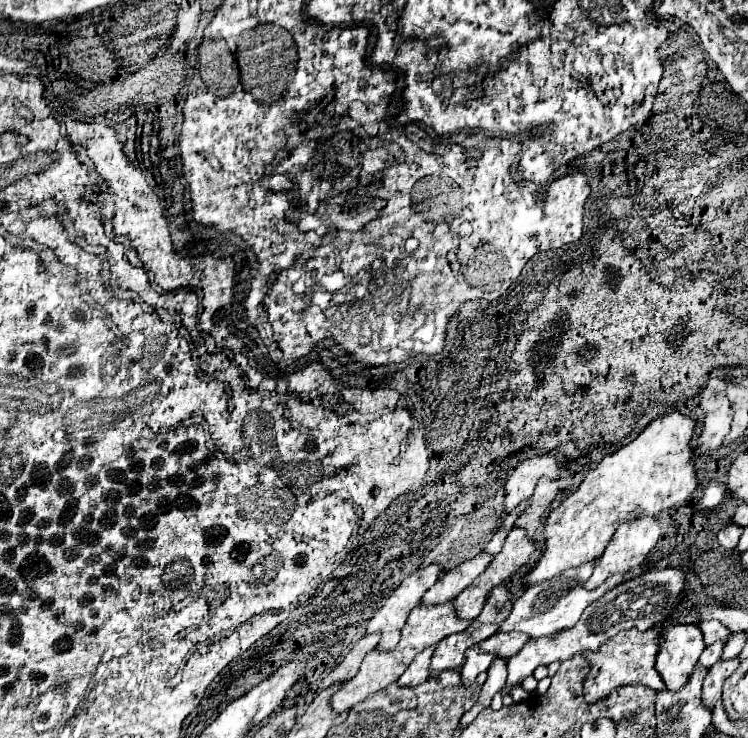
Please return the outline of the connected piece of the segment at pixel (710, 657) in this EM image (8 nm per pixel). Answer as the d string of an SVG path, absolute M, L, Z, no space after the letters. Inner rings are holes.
M724 641L708 645L708 647L704 649L704 653L700 655L698 665L700 665L700 667L706 667L706 669L708 669L708 667L712 667L712 665L720 659L720 655L722 655L722 647L724 647Z

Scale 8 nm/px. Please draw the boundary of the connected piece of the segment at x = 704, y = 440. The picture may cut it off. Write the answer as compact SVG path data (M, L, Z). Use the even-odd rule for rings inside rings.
M720 377L708 381L700 393L702 431L696 437L696 449L702 453L716 451L724 435L730 431L730 401L726 397L726 383Z

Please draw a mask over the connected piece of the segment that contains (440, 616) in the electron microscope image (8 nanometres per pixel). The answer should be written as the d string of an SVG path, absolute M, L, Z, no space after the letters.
M444 603L444 605L434 605L434 607L416 607L408 619L406 619L406 625L402 627L402 635L400 635L400 643L396 645L396 649L392 651L384 651L384 653L378 653L378 651L370 651L362 665L360 665L360 671L356 673L356 677L352 677L350 681L342 683L342 687L332 695L330 699L330 705L336 713L342 713L342 711L348 711L352 709L356 703L360 703L362 699L366 699L368 695L380 691L380 689L386 689L390 683L396 681L396 677L400 677L404 673L404 669L410 665L410 661L426 647L430 645L436 645L440 643L444 637L452 635L452 633L460 633L464 631L472 621L462 621L454 615L454 607L452 603Z

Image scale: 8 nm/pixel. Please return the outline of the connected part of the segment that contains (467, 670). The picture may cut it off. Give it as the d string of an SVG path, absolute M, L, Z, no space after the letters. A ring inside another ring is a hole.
M472 647L472 649L468 649L468 651L466 651L464 665L462 665L462 669L460 669L462 685L466 685L466 687L468 687L468 685L478 677L478 673L488 671L488 667L490 667L492 659L494 659L494 655L490 655L490 653L482 653L482 651L474 649L474 647Z

